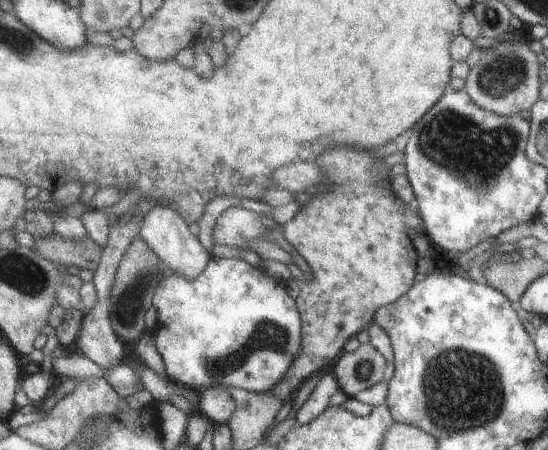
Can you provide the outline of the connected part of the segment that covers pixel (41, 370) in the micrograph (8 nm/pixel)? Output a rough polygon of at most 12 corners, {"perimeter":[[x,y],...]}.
{"perimeter":[[56,335],[46,337],[42,361],[20,380],[21,392],[34,404],[52,392],[51,354]]}

